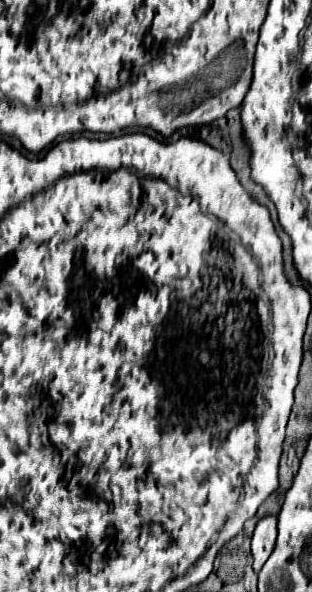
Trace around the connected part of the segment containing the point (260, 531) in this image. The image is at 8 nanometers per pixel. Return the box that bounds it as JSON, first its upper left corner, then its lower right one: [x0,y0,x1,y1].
[252,515,276,573]

